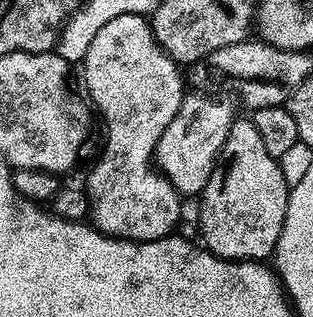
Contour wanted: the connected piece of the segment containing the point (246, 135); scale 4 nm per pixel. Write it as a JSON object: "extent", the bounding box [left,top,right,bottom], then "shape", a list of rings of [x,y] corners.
{"extent":[198,116,289,262],"shape":[[[239,116],[236,117],[235,123],[229,128],[229,136],[225,140],[225,144],[221,148],[219,158],[215,162],[213,172],[209,176],[209,180],[205,184],[203,193],[198,199],[199,202],[199,234],[203,237],[202,245],[210,250],[217,258],[228,258],[231,262],[257,262],[260,260],[267,260],[274,255],[275,245],[281,236],[281,228],[285,224],[285,212],[287,211],[287,196],[289,187],[285,176],[279,167],[279,159],[269,156],[269,152],[265,149],[265,144],[261,141],[261,136],[257,132],[257,128],[253,128],[250,117]]]}

